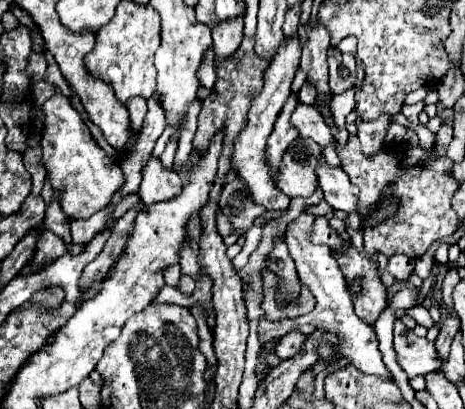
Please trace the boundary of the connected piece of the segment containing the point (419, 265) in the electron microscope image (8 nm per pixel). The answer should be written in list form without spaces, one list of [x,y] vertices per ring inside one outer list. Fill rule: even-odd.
[[[439,239],[435,241],[428,249],[428,251],[421,257],[415,259],[414,272],[422,279],[425,280],[430,275],[432,266],[435,262],[434,254],[441,243],[444,243],[445,239]]]

